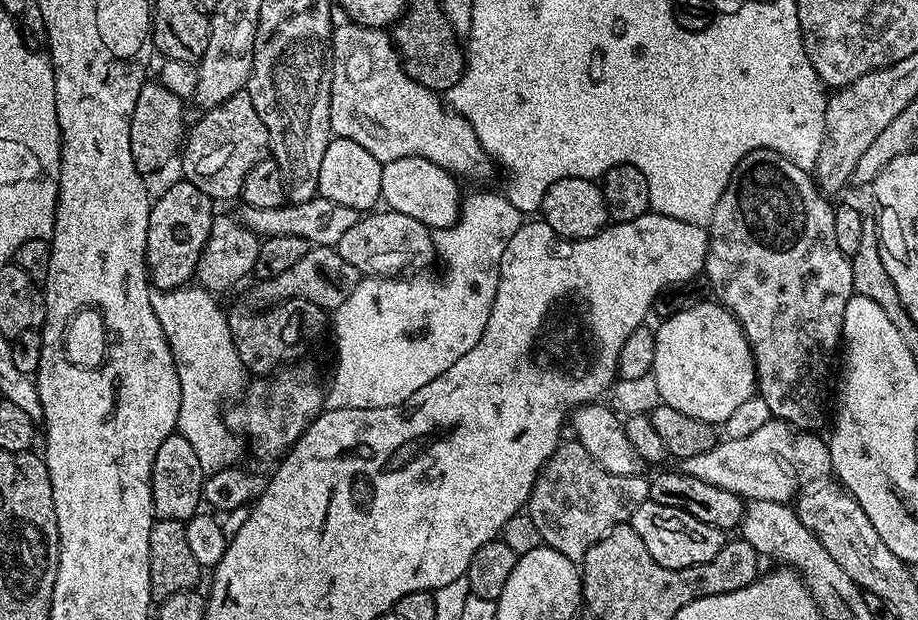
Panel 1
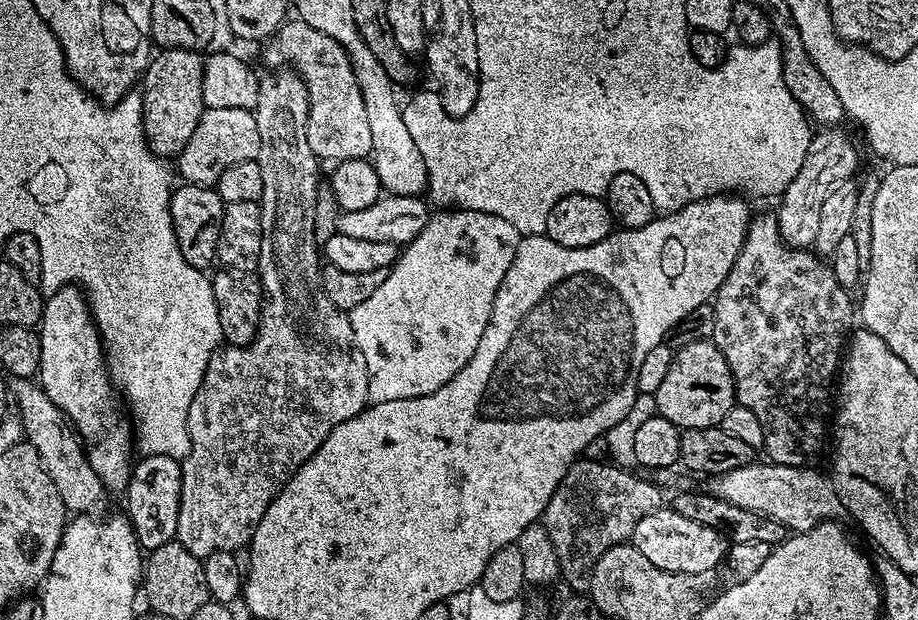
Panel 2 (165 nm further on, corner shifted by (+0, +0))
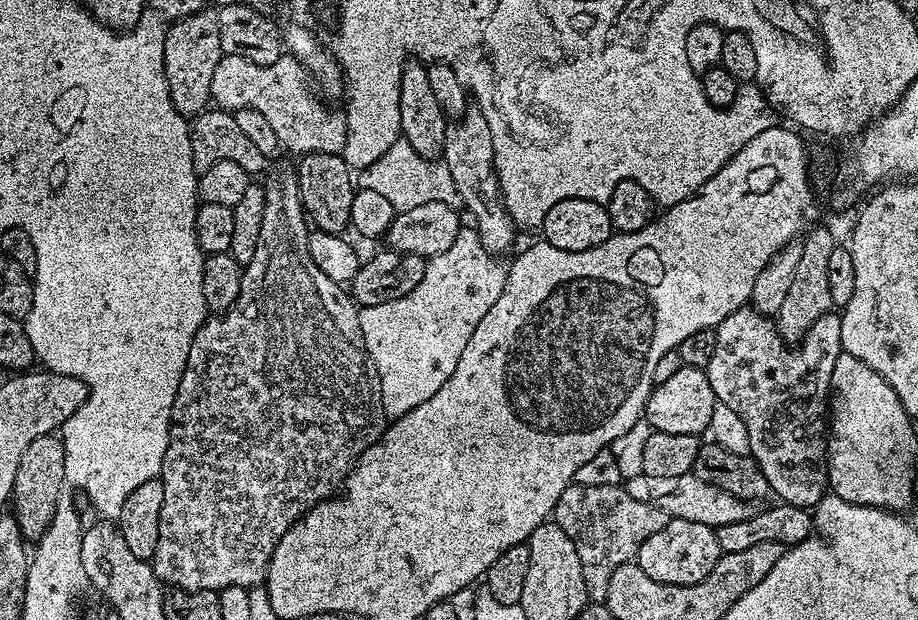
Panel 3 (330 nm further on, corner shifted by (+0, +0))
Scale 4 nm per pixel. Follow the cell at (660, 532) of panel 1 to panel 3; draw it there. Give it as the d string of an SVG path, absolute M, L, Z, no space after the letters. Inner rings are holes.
M669 519L668 524L658 530L658 534L650 534L650 538L642 542L635 563L646 570L646 574L650 574L654 582L693 584L702 582L702 578L706 578L706 574L714 570L721 554L716 529L702 522Z

